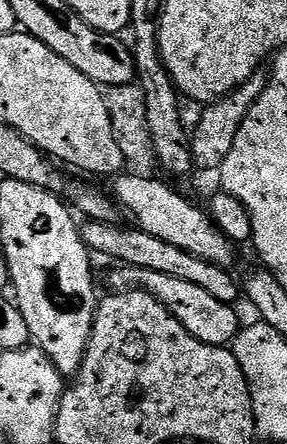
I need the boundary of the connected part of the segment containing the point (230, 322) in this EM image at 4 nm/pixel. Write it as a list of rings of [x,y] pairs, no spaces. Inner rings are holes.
[[[130,265],[116,267],[112,273],[112,285],[111,288],[116,291],[141,289],[154,295],[154,299],[165,305],[174,315],[174,319],[178,319],[178,323],[182,323],[182,327],[186,327],[186,331],[190,331],[194,339],[202,339],[202,343],[228,347],[240,334],[242,320],[240,321],[239,315],[235,313],[237,310],[222,303],[222,299],[214,299],[214,295],[202,291],[202,287],[197,287],[195,283],[174,279],[174,275],[162,275],[162,271],[139,269]]]

